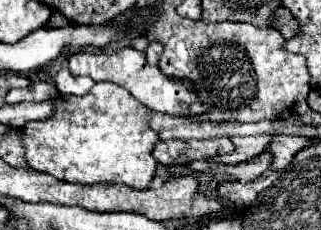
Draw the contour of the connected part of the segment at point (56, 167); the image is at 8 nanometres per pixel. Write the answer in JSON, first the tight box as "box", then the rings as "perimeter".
{"box":[21,83,159,189],"perimeter":[[[95,83],[91,91],[83,97],[75,95],[59,95],[53,99],[55,109],[51,117],[41,121],[31,121],[23,127],[21,145],[25,149],[25,161],[31,169],[49,173],[67,183],[101,183],[105,179],[119,179],[117,183],[125,183],[133,189],[145,189],[155,175],[157,161],[151,151],[157,145],[159,137],[149,129],[145,117],[153,113],[151,109],[143,109],[139,101],[133,101],[129,93],[113,83]]]}

